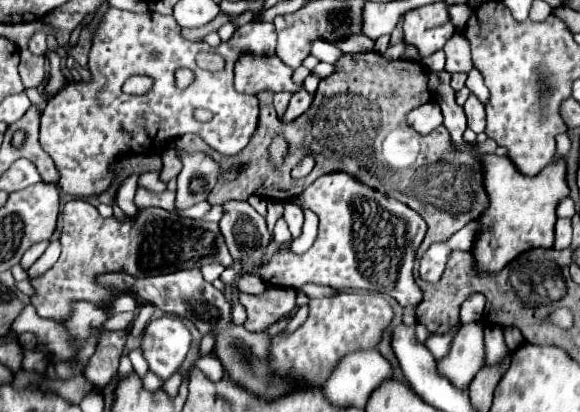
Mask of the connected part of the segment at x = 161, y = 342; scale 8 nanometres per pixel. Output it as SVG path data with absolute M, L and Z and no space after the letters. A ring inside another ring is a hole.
M163 315L145 327L141 351L149 369L161 379L169 379L181 367L189 345L191 333L181 319Z

